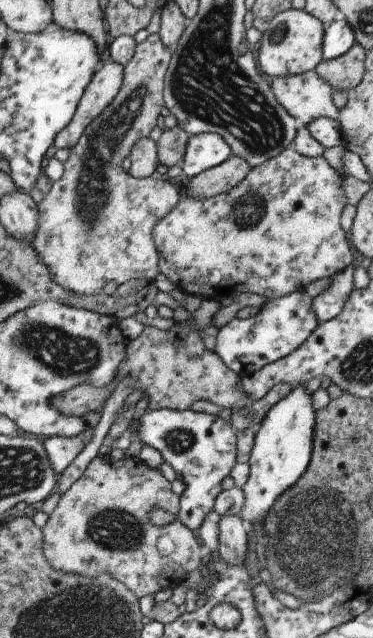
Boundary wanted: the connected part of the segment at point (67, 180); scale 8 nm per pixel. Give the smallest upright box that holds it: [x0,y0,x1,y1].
[31,33,180,295]

